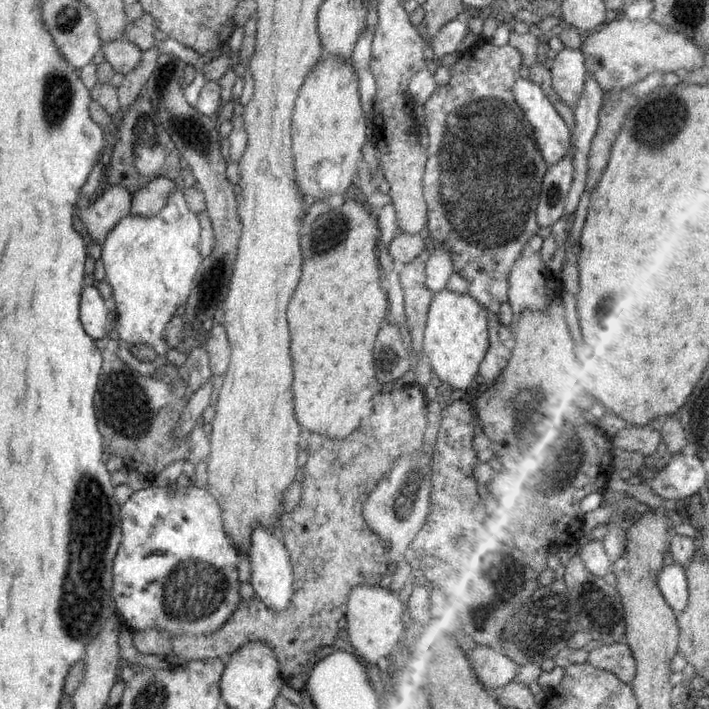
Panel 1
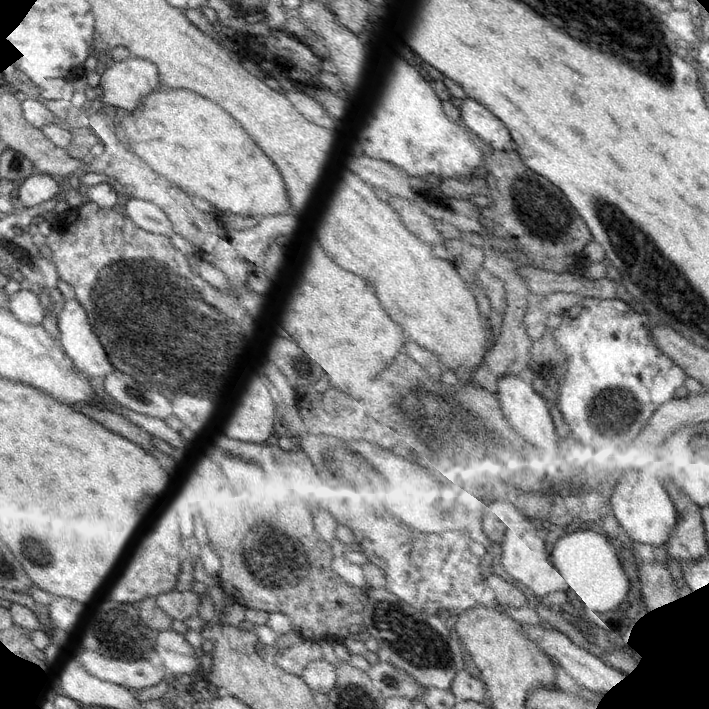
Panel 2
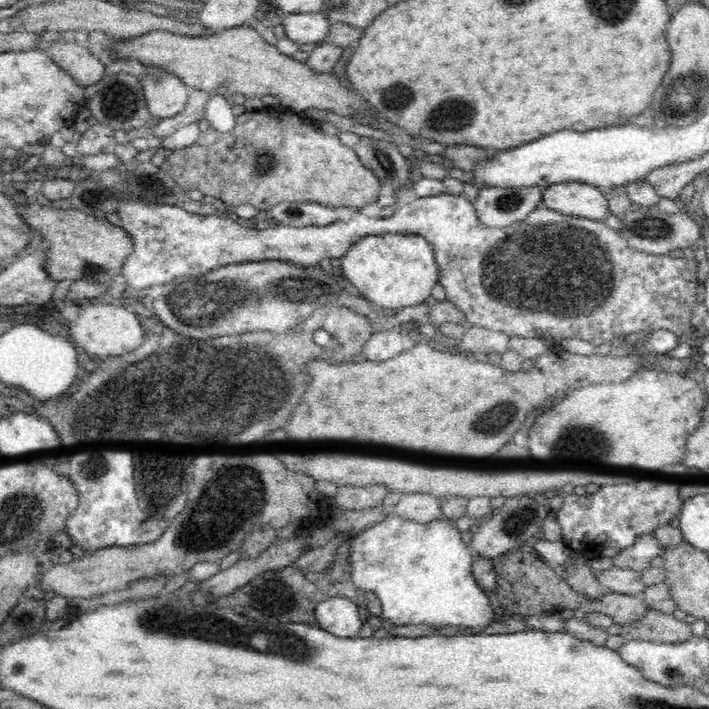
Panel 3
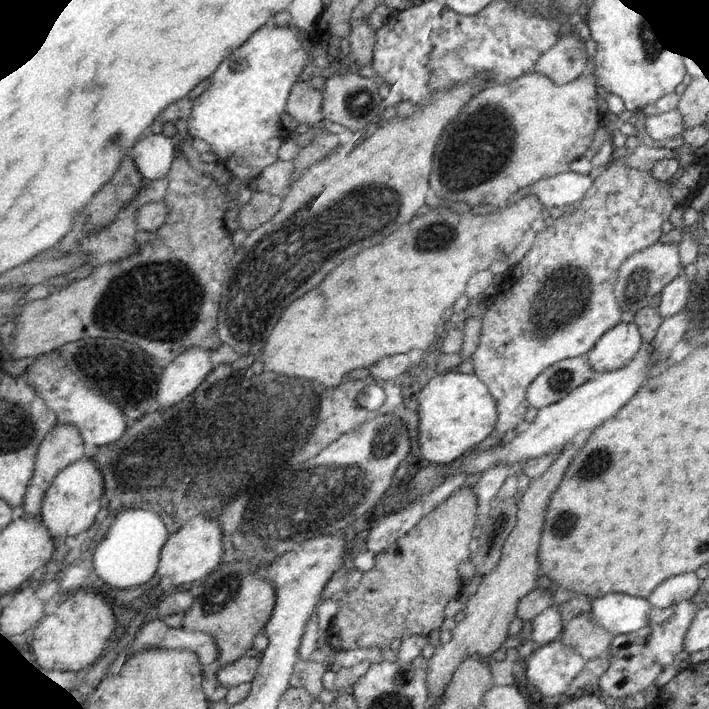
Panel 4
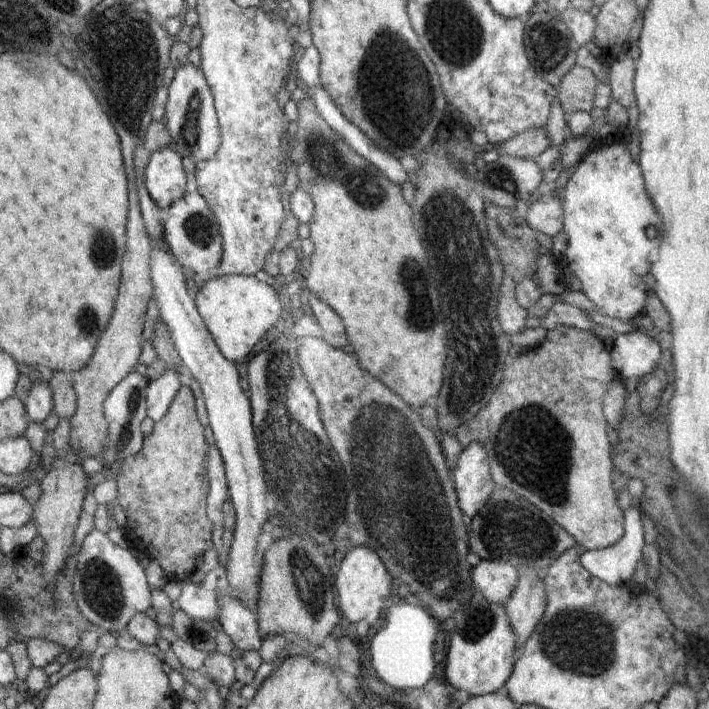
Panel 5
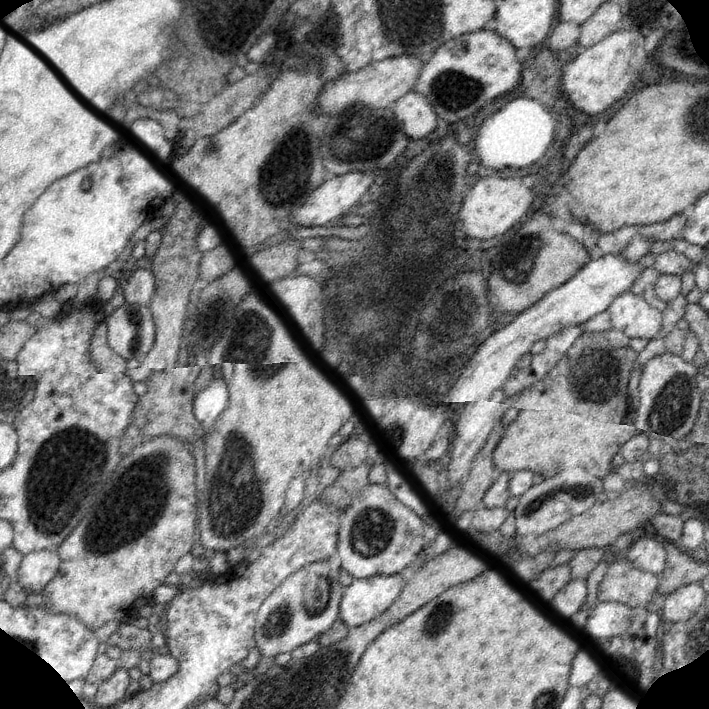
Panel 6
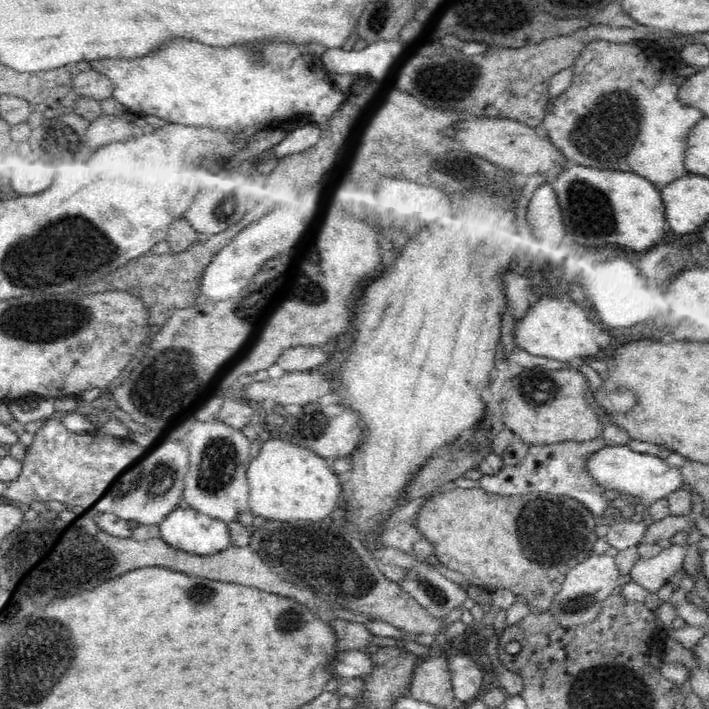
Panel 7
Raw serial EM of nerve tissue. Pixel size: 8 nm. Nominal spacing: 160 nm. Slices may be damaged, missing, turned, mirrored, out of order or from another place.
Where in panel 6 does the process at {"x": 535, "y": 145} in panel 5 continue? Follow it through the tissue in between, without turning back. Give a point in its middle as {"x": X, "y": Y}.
{"x": 113, "y": 365}

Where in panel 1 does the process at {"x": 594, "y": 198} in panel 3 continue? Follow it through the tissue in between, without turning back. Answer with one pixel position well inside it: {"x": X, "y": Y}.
{"x": 551, "y": 134}

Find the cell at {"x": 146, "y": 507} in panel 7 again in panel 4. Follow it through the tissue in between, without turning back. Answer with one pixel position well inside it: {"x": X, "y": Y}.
{"x": 641, "y": 275}

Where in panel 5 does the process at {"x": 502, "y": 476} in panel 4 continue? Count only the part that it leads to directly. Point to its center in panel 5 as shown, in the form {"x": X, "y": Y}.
{"x": 160, "y": 393}

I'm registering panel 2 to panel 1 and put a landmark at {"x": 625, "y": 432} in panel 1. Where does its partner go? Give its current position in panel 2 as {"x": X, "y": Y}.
{"x": 194, "y": 591}

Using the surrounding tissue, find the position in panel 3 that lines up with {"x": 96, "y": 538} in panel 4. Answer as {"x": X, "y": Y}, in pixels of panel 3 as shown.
{"x": 28, "y": 406}

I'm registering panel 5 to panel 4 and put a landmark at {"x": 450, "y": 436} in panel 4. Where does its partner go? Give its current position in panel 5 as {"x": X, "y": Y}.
{"x": 231, "y": 341}

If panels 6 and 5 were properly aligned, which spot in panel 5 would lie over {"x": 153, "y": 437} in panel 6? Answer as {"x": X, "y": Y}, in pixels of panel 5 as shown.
{"x": 426, "y": 123}

